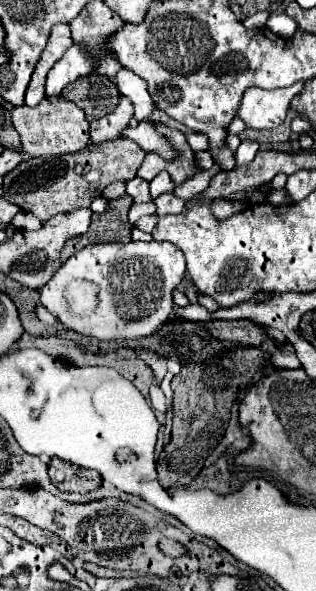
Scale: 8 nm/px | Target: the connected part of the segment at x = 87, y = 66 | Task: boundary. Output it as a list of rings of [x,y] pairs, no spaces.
[[[73,44],[69,52],[65,52],[65,56],[49,70],[47,96],[59,96],[67,84],[91,72],[93,72],[93,62],[83,54],[83,50],[77,44]]]

